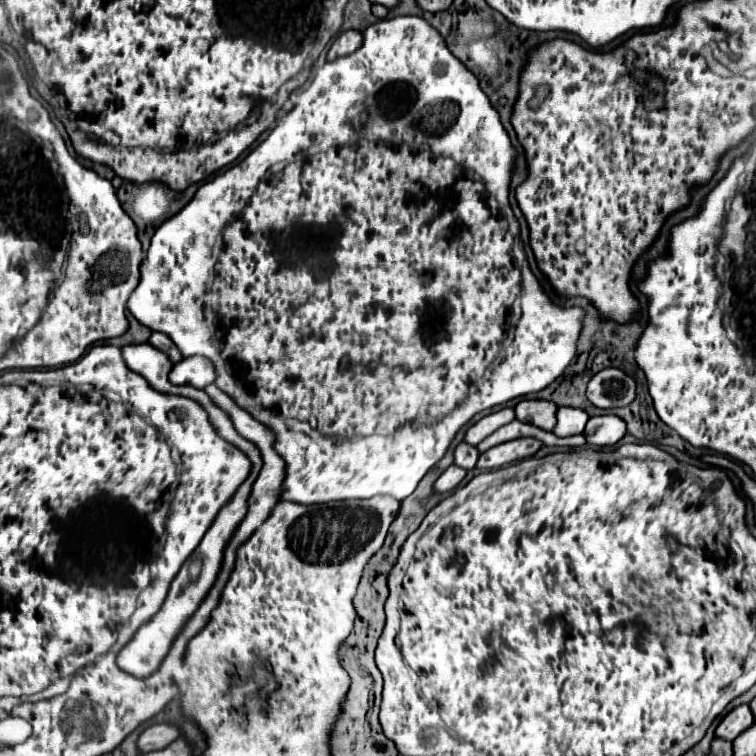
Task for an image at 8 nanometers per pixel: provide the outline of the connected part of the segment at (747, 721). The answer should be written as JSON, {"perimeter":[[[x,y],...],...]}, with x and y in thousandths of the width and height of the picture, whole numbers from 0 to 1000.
{"perimeter":[[[981,931],[958,947],[958,952],[947,963],[947,974],[960,976],[960,979],[971,979],[976,971],[981,971],[995,958],[997,958],[997,947],[995,947],[992,934]]]}

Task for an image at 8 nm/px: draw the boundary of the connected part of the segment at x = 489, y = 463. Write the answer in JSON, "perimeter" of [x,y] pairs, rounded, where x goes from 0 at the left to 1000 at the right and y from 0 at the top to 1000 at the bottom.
{"perimeter":[[[683,579],[667,587],[659,587],[653,593],[648,593],[646,598],[635,601],[632,606],[632,619],[635,622],[653,622],[653,619],[664,619],[669,614],[693,608],[706,603],[714,595],[717,585],[709,579]]]}

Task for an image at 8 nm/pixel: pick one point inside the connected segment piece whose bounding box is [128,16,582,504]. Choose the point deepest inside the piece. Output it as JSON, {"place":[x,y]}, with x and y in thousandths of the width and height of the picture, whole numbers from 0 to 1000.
{"place":[491,462]}

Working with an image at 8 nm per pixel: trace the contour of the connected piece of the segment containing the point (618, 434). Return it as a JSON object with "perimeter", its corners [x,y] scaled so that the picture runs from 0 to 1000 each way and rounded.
{"perimeter":[[[786,550],[778,556],[772,577],[786,590],[812,590],[828,574],[828,558],[817,550]]]}

